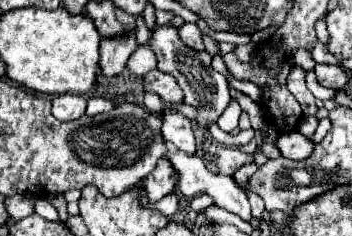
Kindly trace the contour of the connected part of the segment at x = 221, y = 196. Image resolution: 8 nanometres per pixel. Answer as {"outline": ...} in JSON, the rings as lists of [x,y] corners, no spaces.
{"outline":[[[163,142],[165,144],[165,158],[171,162],[171,166],[175,168],[175,172],[179,174],[179,182],[177,182],[177,188],[179,192],[185,196],[185,198],[193,198],[201,192],[209,194],[217,206],[241,216],[243,220],[251,220],[251,208],[249,208],[249,202],[247,202],[247,194],[233,182],[231,176],[221,176],[221,174],[215,174],[211,170],[207,170],[203,158],[199,156],[187,156],[179,150],[175,150],[175,146],[171,146],[171,142]]]}

